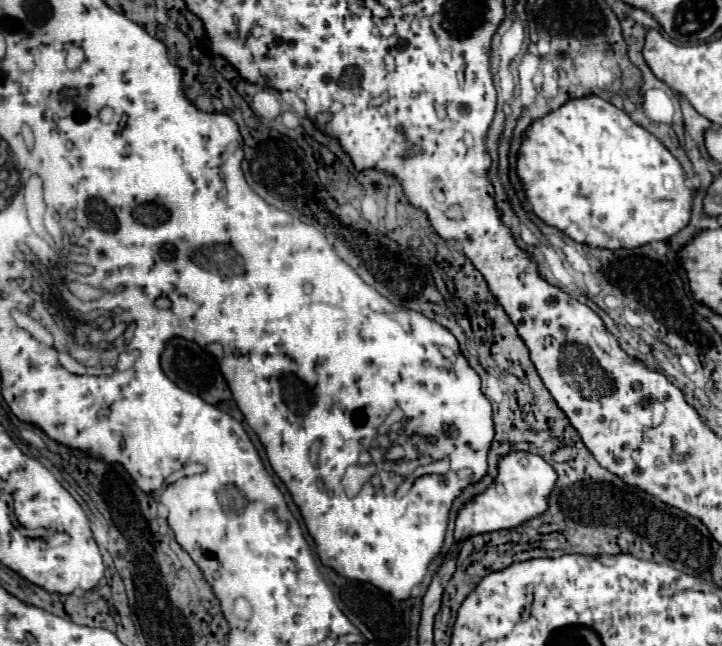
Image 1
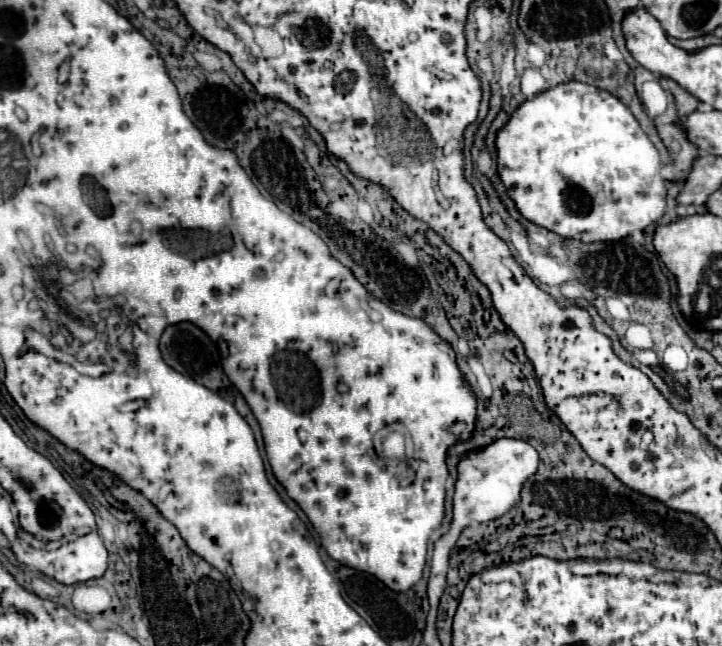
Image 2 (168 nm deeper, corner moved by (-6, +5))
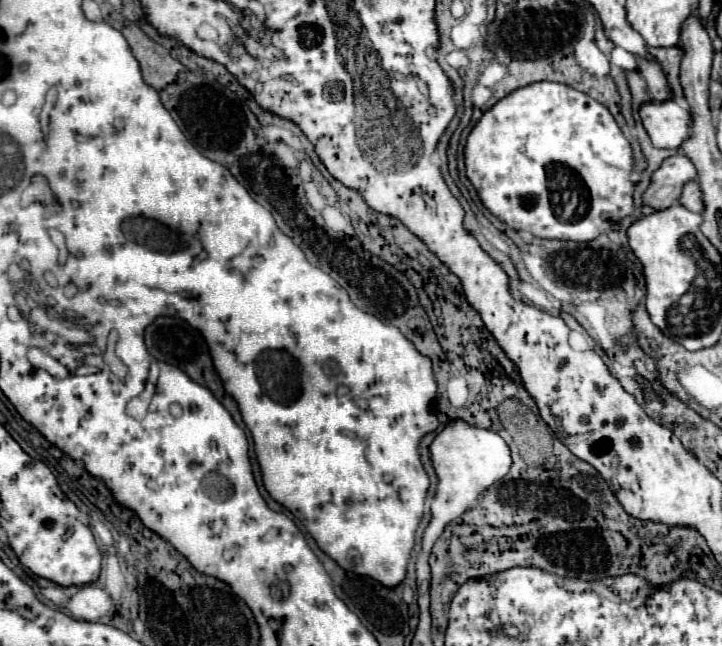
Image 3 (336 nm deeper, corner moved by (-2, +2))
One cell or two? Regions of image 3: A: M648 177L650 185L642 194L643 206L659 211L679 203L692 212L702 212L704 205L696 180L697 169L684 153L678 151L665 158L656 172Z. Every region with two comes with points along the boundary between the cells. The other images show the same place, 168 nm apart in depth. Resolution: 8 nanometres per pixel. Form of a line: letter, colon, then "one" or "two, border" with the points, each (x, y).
A: two, border (695, 180), (691, 179), (681, 189), (677, 202)

